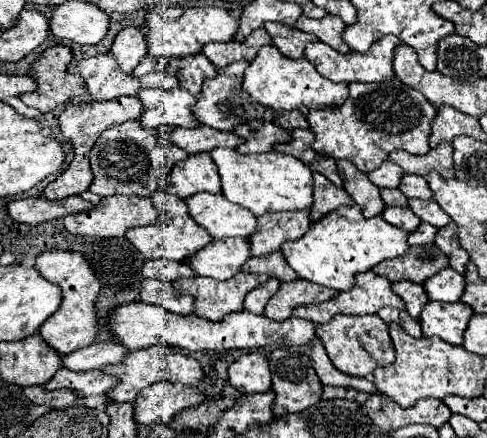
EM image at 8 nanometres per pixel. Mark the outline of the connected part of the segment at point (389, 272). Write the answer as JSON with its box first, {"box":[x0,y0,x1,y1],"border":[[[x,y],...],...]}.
{"box":[372,245,448,283],"border":[[[420,245],[410,247],[402,257],[374,265],[372,271],[380,277],[386,277],[390,283],[404,279],[412,283],[424,283],[444,267],[448,267],[446,255],[436,245]]]}

